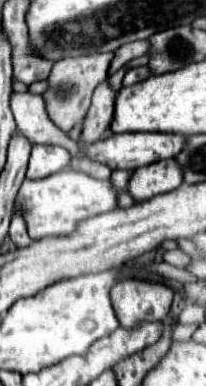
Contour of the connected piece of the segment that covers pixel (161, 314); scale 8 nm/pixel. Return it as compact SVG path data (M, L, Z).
M123 279L113 287L111 301L121 327L135 329L141 323L165 321L171 309L173 291L161 283Z

